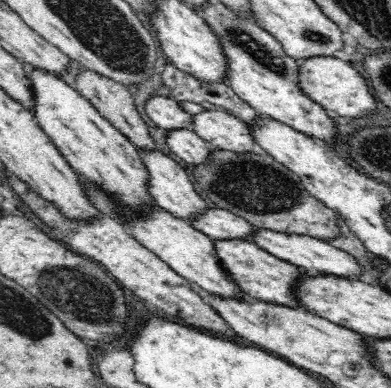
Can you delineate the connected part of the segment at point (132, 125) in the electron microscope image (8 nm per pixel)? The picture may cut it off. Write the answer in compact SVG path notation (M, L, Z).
M84 68L75 78L76 89L87 100L90 101L97 111L110 123L124 134L141 151L156 151L154 140L148 134L146 124L140 117L134 104L130 91L124 85L106 77L100 73Z

